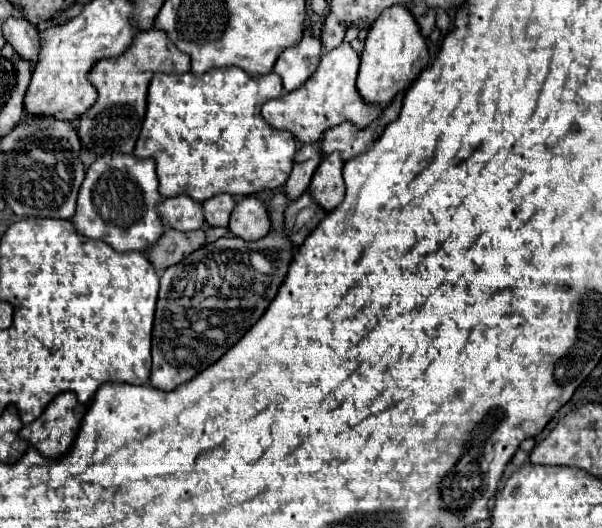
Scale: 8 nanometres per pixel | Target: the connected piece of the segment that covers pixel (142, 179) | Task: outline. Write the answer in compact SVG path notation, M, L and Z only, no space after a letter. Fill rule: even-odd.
M126 153L100 155L86 171L72 223L82 235L100 239L116 251L146 251L168 229L158 213L164 197L156 187L156 161L152 157L138 159Z

